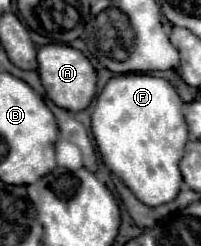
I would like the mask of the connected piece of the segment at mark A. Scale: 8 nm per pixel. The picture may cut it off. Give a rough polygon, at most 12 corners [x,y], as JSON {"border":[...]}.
{"border":[[70,45],[38,49],[48,99],[82,111],[96,95],[92,63]]}

